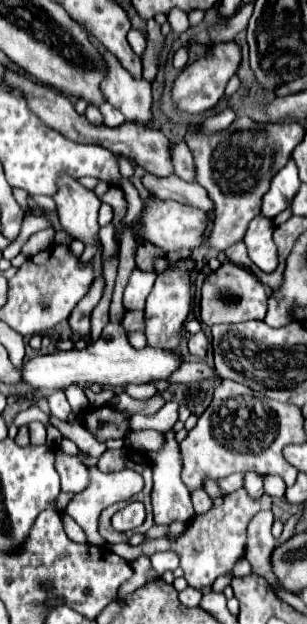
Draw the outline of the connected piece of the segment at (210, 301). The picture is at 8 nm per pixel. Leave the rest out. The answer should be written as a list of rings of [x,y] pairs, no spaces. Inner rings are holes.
[[[222,264],[210,278],[202,284],[202,302],[200,318],[206,326],[228,324],[228,322],[246,322],[246,320],[264,320],[268,304],[268,288],[248,270],[238,264]]]

